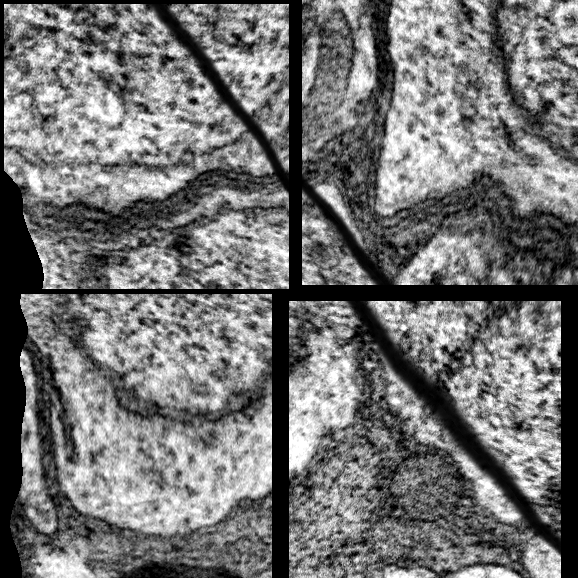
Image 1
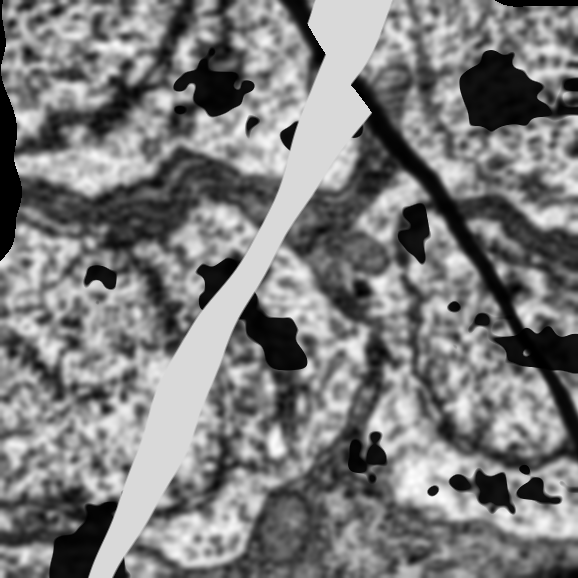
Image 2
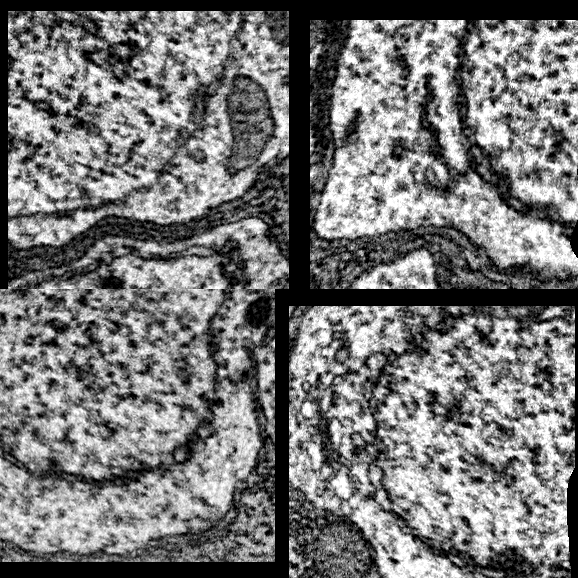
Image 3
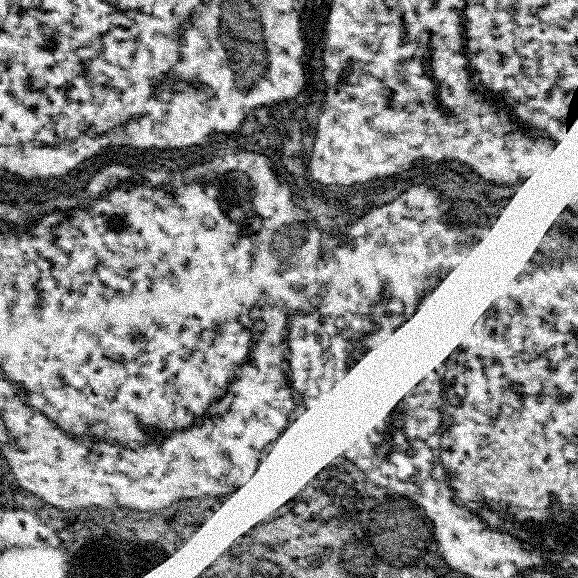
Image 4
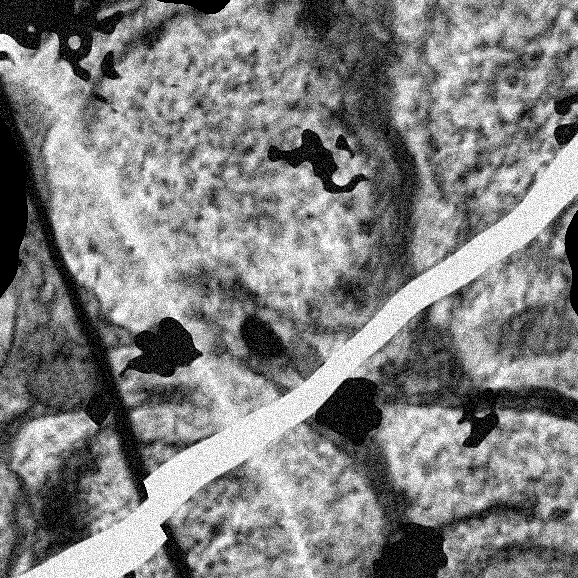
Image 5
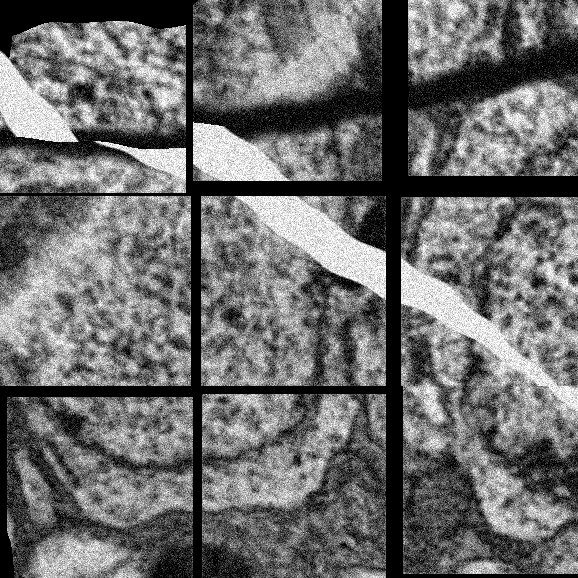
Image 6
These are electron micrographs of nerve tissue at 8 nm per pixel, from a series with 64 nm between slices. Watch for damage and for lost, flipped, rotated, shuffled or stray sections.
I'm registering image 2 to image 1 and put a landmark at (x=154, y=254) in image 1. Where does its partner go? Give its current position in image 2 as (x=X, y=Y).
(x=541, y=296)

